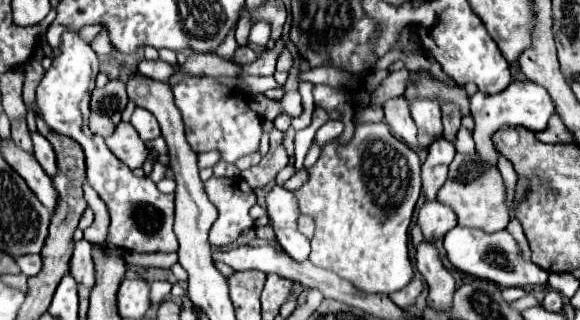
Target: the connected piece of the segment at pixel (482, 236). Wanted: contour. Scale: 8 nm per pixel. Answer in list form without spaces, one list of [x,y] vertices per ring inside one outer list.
[[[456,226],[444,236],[444,248],[448,254],[448,260],[452,262],[454,268],[482,278],[496,282],[504,288],[508,286],[536,286],[536,284],[546,284],[548,282],[548,272],[540,270],[534,266],[530,260],[524,258],[518,242],[508,230],[498,230],[498,232],[484,232],[480,228],[464,228]]]

